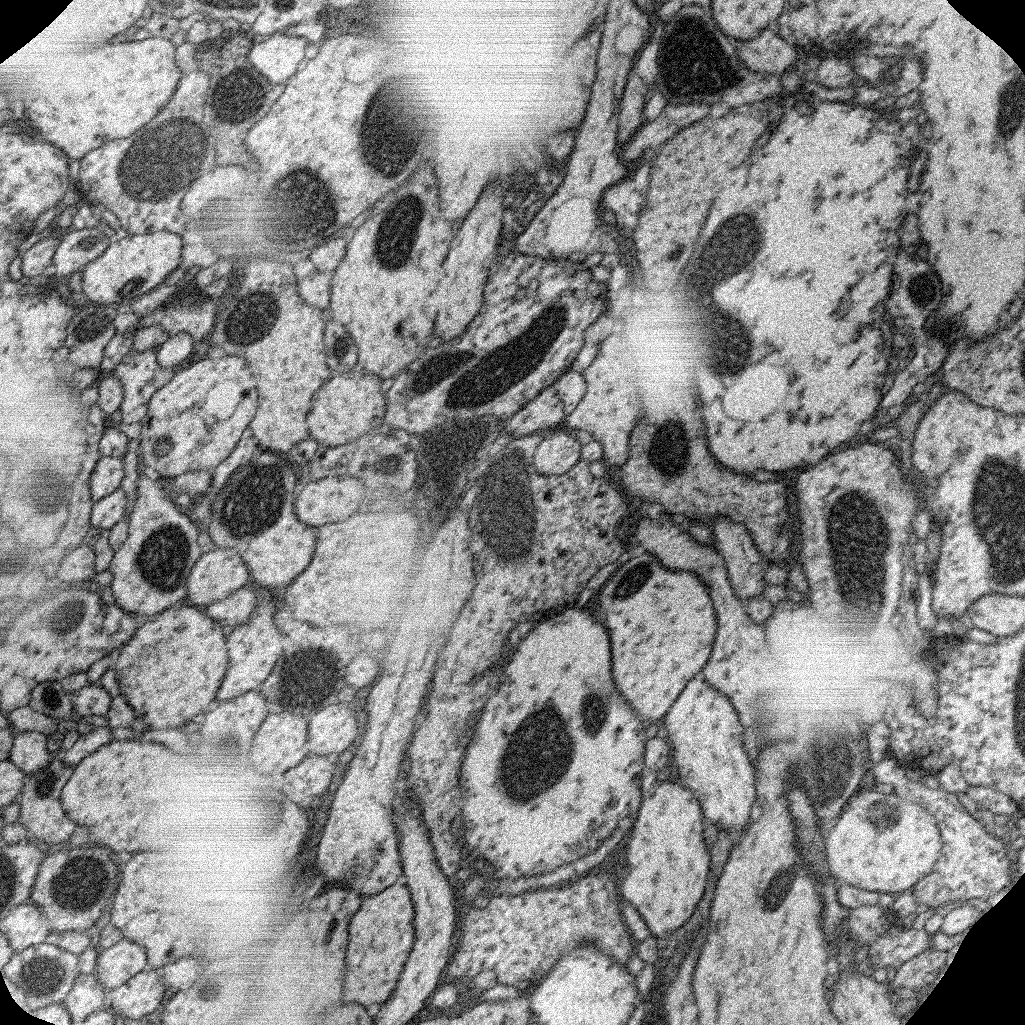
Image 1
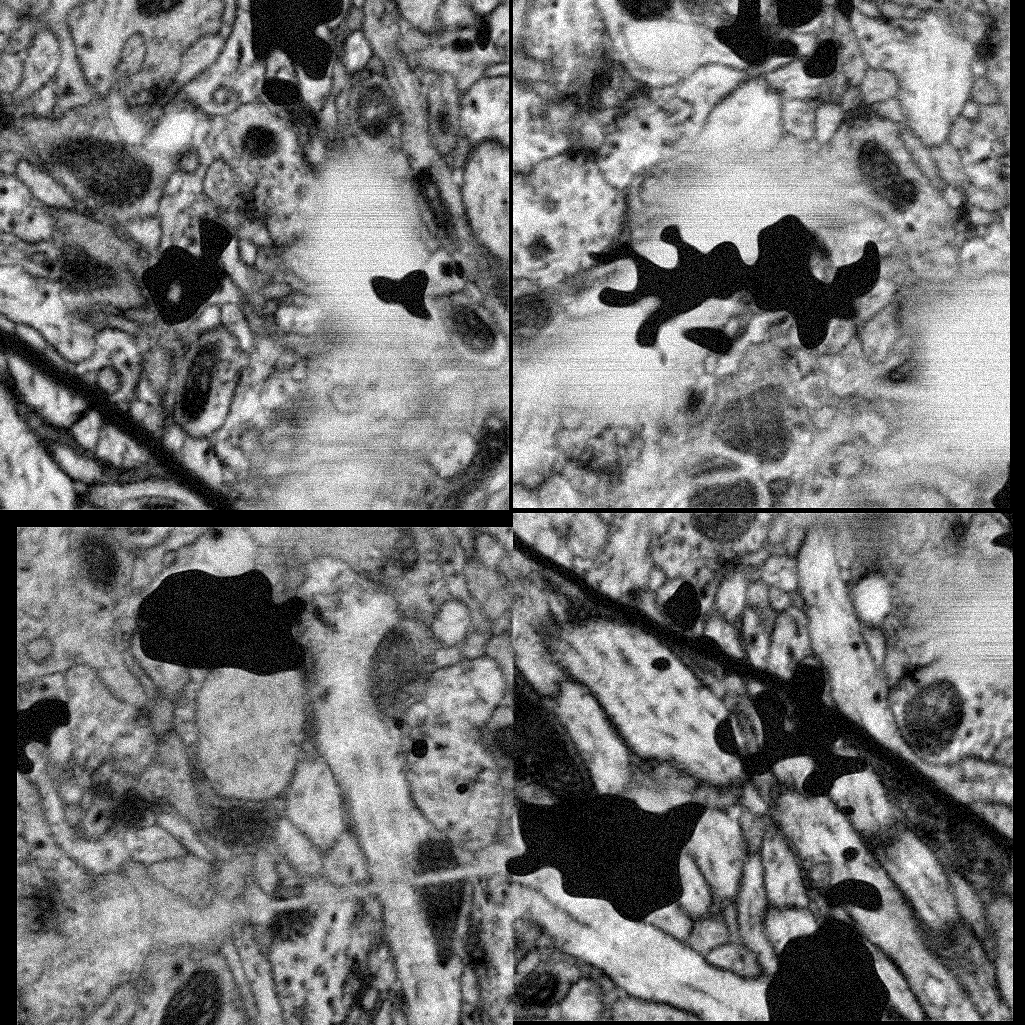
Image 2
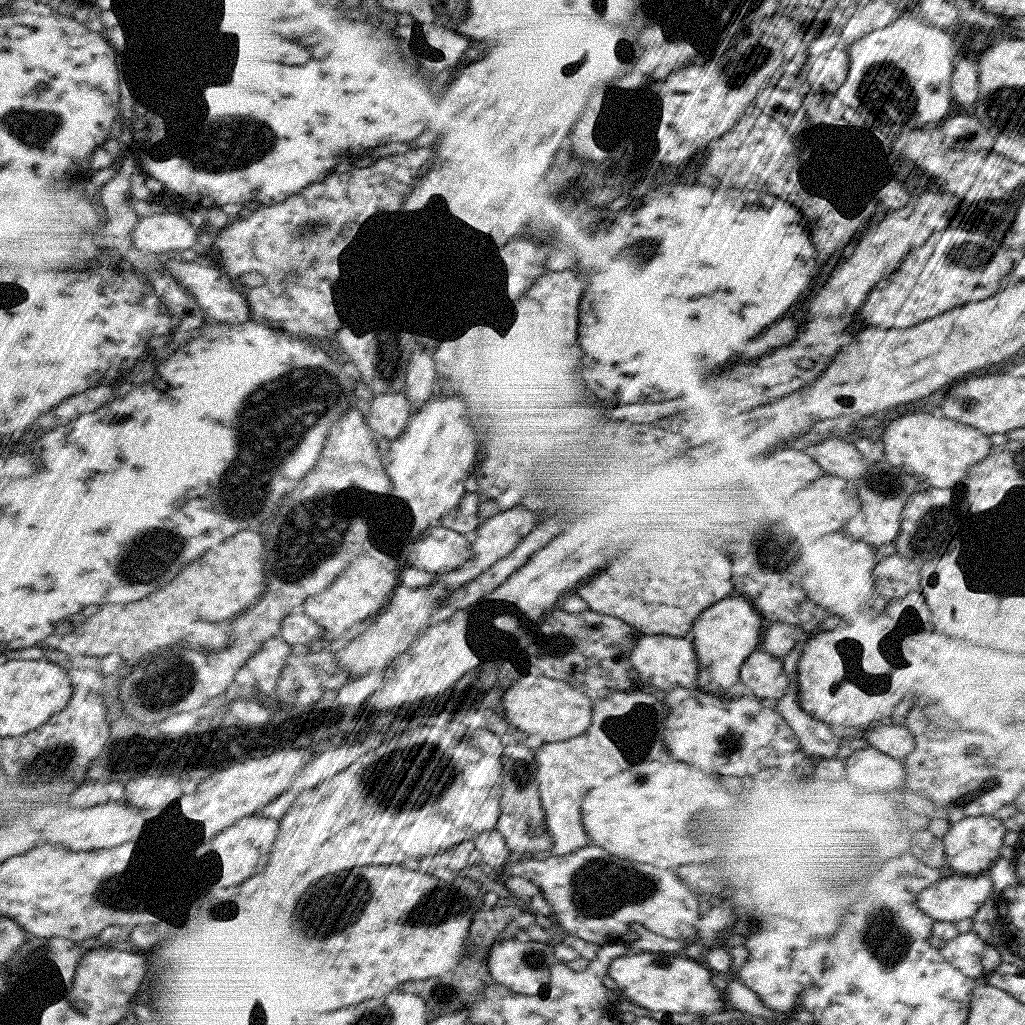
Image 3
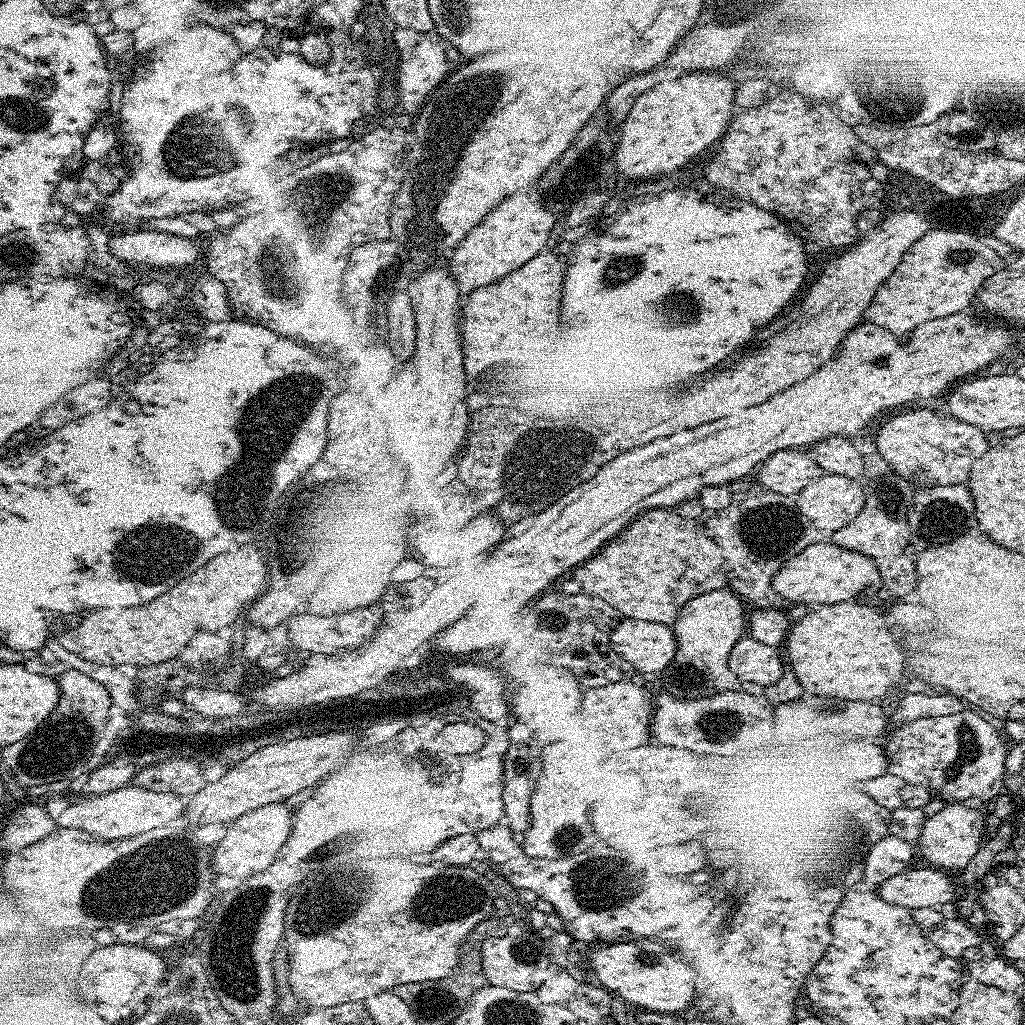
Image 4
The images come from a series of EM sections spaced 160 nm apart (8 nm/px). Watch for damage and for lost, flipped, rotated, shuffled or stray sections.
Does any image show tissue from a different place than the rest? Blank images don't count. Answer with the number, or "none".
2

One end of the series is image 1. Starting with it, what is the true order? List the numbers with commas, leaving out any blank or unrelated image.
1, 4, 3

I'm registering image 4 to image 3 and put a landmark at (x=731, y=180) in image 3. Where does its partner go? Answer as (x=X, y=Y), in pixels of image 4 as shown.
(x=733, y=179)

